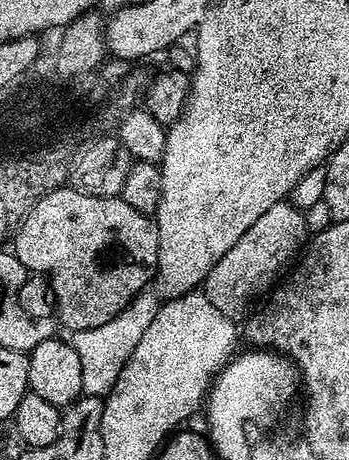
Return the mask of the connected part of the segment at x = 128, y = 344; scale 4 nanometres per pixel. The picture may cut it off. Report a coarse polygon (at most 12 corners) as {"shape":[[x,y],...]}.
{"shape":[[139,293],[103,326],[72,333],[81,391],[109,395],[163,300]]}

